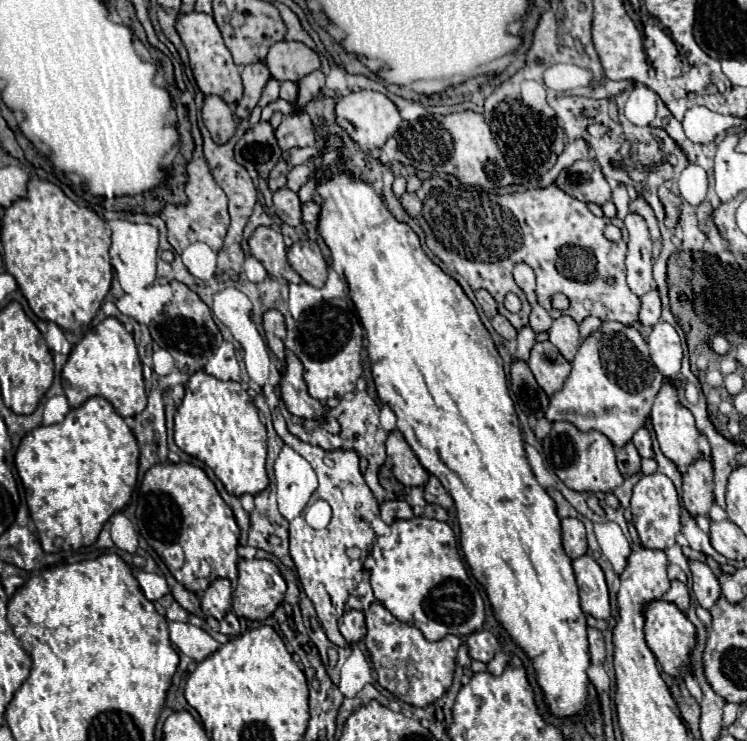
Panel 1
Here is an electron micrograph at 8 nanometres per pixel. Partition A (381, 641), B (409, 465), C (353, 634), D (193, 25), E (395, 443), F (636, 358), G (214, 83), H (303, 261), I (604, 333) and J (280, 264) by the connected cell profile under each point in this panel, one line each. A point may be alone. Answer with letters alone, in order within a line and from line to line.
A
B E
C
D G
F I
H
J

